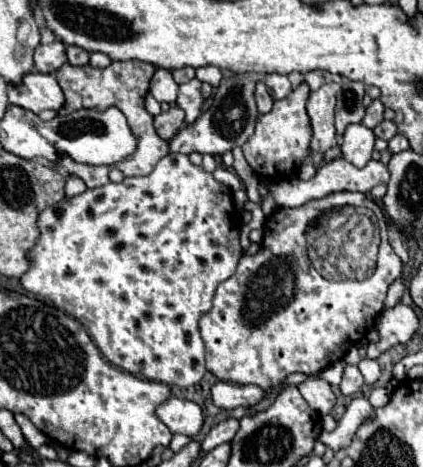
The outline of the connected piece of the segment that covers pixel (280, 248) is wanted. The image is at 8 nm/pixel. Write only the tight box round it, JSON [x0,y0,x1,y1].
[199,191,403,389]

